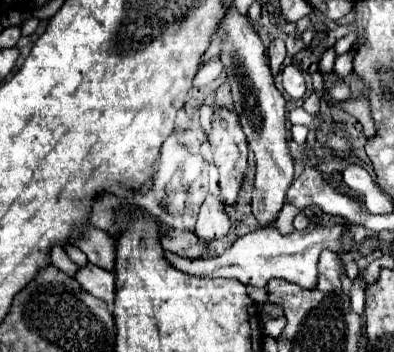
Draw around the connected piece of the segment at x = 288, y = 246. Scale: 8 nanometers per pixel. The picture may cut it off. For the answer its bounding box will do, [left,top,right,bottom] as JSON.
[166,214,348,288]

